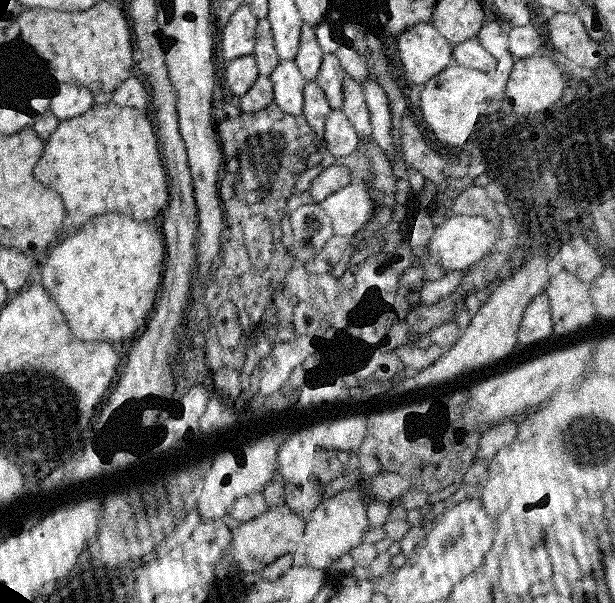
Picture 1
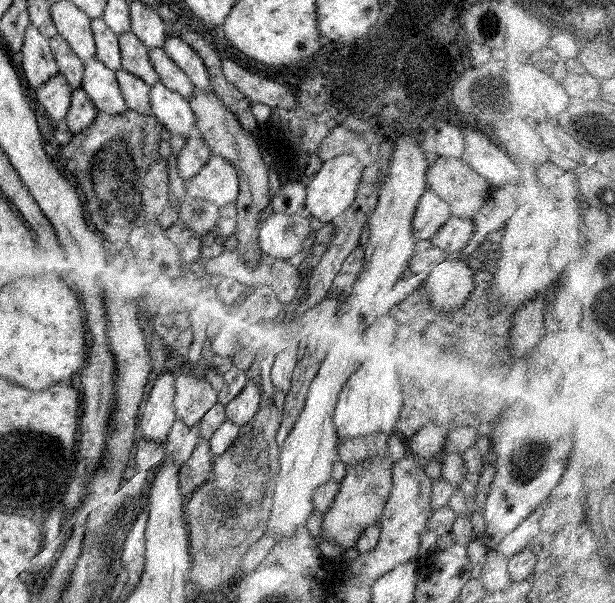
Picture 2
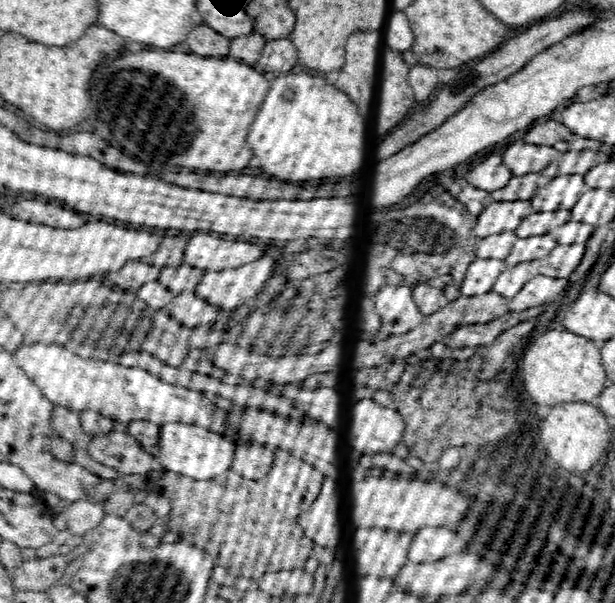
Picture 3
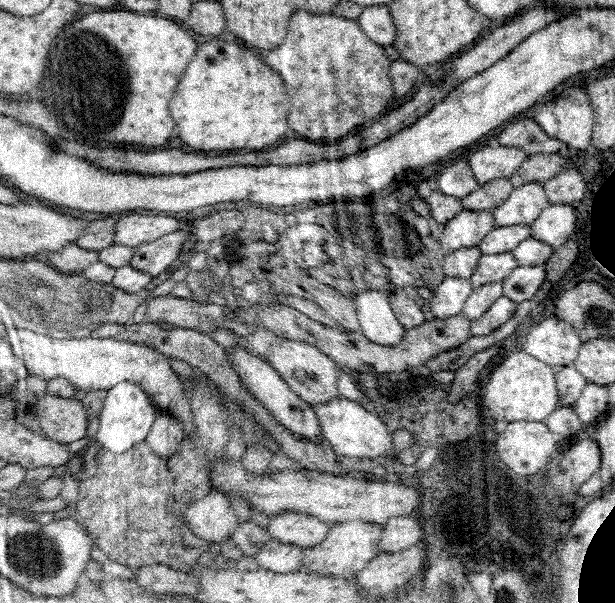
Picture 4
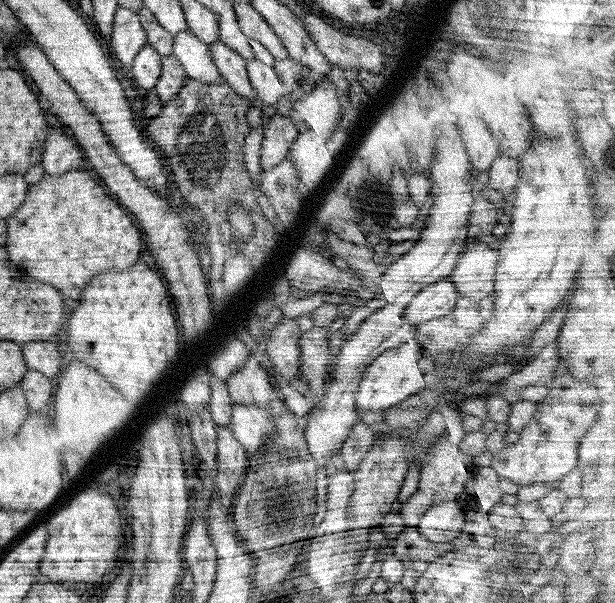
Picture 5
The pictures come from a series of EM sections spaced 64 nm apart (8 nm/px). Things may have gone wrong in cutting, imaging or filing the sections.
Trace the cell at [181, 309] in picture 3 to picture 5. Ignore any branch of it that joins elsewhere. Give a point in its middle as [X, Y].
[254, 386]

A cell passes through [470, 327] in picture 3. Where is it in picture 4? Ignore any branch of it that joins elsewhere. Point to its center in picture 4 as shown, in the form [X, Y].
[452, 360]

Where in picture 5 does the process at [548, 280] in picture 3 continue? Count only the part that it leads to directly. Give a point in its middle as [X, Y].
[289, 25]

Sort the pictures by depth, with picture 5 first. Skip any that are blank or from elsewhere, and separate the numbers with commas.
5, 1, 2, 4, 3

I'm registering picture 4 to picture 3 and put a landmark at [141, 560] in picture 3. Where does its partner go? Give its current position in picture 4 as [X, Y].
[36, 525]

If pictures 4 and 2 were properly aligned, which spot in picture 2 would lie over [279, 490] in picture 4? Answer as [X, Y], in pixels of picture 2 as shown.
[387, 240]

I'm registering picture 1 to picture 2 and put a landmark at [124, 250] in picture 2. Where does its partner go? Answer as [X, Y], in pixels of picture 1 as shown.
[236, 228]

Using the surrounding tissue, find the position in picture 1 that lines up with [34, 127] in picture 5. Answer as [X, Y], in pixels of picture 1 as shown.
[122, 67]

